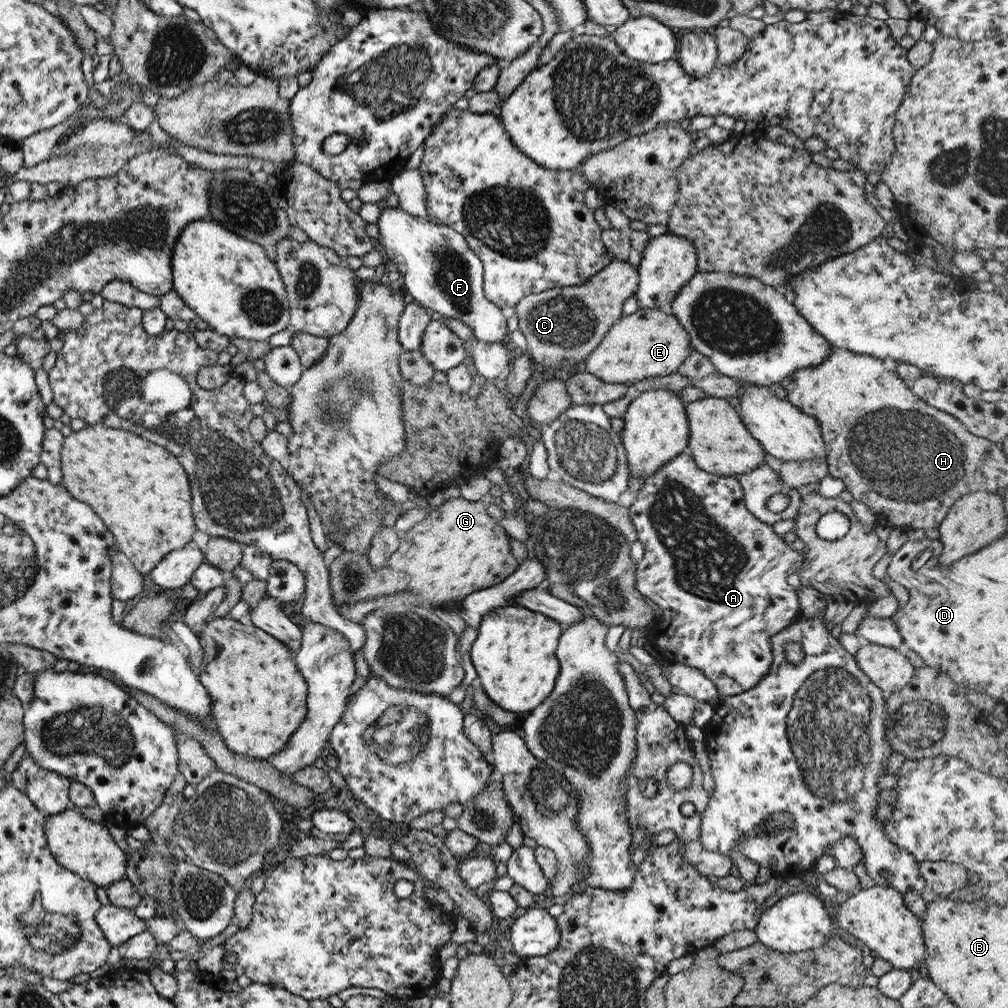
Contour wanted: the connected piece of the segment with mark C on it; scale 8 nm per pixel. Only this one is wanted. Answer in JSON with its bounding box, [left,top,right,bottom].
[513,260,638,368]

